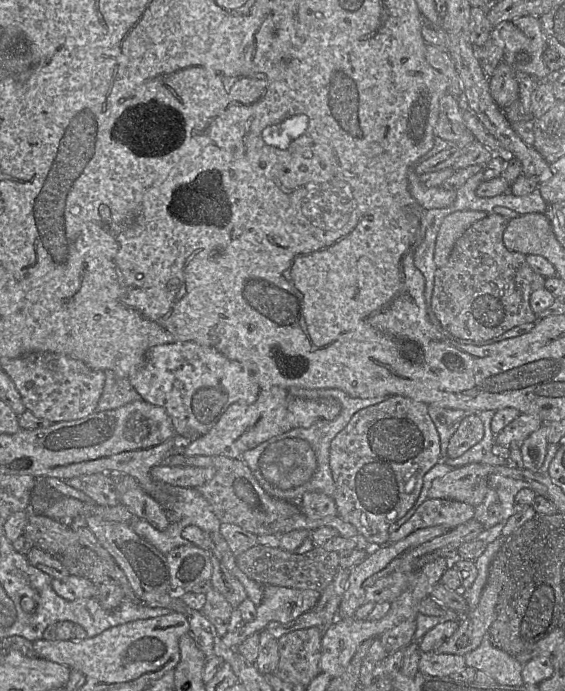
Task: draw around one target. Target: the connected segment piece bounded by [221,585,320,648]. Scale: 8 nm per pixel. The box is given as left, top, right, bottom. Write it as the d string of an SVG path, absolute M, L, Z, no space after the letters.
M264 585L255 618L234 632L227 632L221 637L221 642L228 648L237 648L247 637L264 630L270 622L286 624L312 610L319 597L319 591Z

